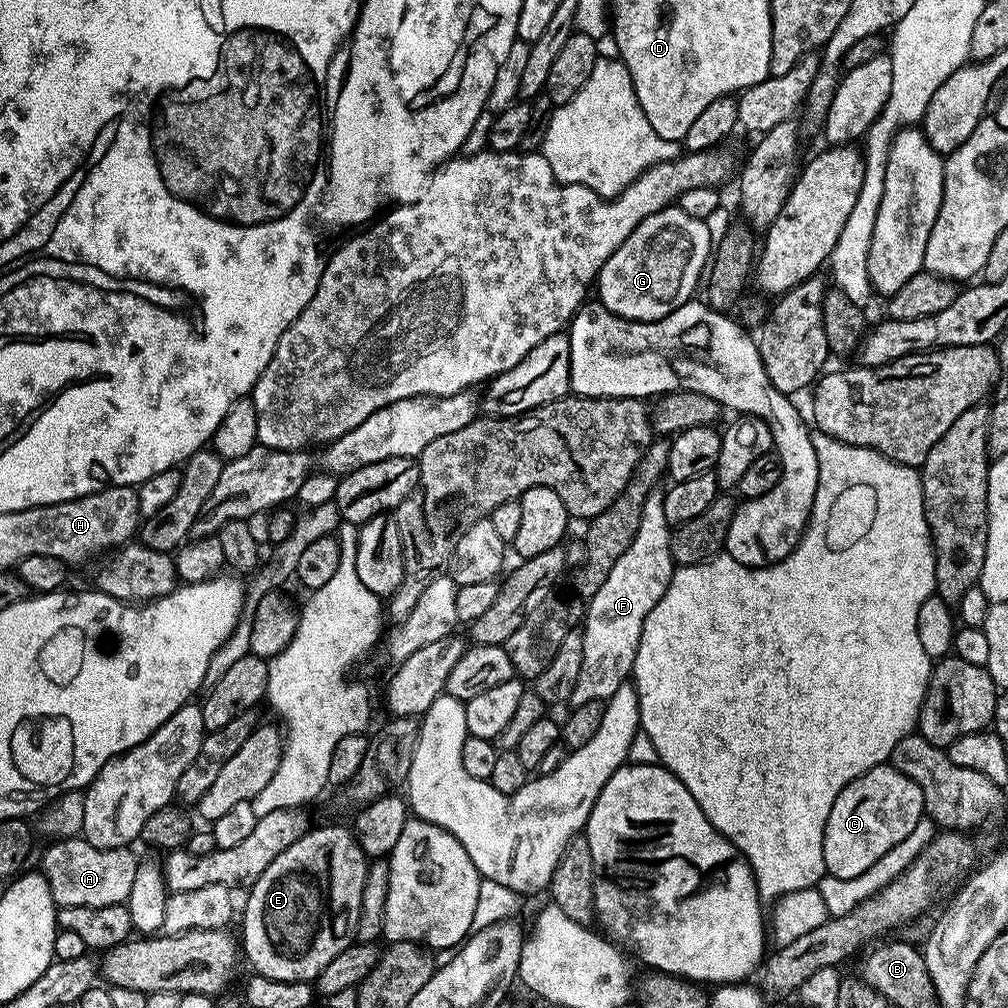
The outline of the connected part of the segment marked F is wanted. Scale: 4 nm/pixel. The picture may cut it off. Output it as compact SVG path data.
M659 491L652 492L644 503L642 522L638 522L638 534L634 534L634 542L626 546L626 554L614 562L610 578L606 578L602 587L587 601L582 621L582 671L572 691L572 708L595 700L606 702L616 693L618 686L631 677L646 618L650 610L658 606L662 594L666 594L672 581L673 531L673 525L666 522L663 495Z

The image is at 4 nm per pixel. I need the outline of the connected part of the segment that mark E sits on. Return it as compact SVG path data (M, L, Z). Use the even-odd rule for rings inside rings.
M328 824L325 828L315 828L305 832L302 838L298 838L298 842L294 842L294 846L286 846L286 850L282 850L282 854L278 854L278 858L274 858L274 862L270 862L270 866L266 866L266 870L257 878L255 884L251 885L250 891L247 893L249 896L248 901L244 904L242 952L246 960L252 963L251 971L257 976L274 978L291 984L315 981L316 977L320 975L320 971L326 966L330 966L330 962L334 962L334 958L338 958L338 954L346 951L356 940L356 927L362 906L362 888L366 886L369 857L365 856L362 846L356 840L356 833L351 827L343 828L340 824Z

